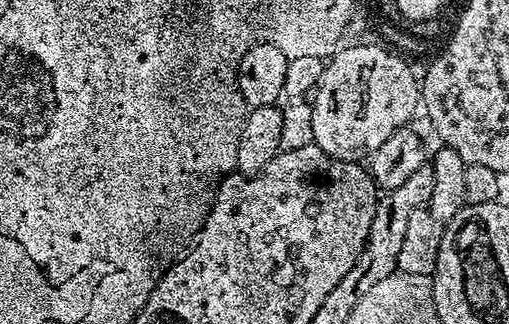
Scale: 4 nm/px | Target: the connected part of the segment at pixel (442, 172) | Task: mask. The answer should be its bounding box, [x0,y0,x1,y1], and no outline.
[398,146,465,278]

